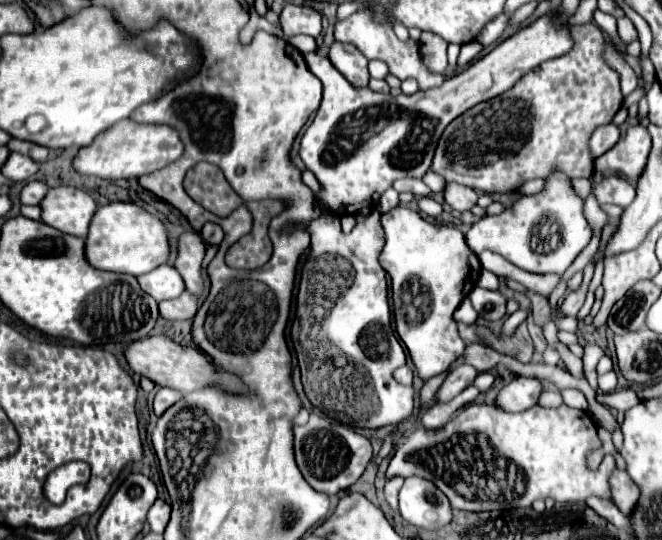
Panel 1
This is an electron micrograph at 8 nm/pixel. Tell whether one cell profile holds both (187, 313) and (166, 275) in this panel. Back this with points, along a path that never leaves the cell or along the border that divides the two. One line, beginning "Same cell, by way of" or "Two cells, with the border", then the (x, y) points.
Two cells, with the border (159, 303), (163, 302), (164, 300), (173, 300), (174, 298), (179, 298), (186, 291)

